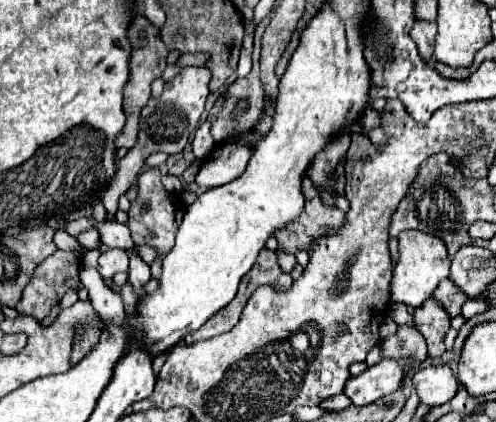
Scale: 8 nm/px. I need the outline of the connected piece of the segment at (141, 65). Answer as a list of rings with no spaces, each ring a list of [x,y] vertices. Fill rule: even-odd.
[[[133,25],[129,29],[129,37],[131,37],[131,43],[135,45],[135,49],[133,49],[133,59],[131,59],[131,81],[127,83],[127,97],[125,97],[125,105],[123,105],[127,109],[127,125],[125,125],[123,133],[119,135],[119,147],[129,147],[129,149],[137,143],[137,137],[139,137],[139,113],[147,105],[147,101],[151,97],[151,83],[153,83],[153,79],[163,75],[165,65],[167,65],[167,49],[165,49],[165,45],[161,41],[159,29],[151,25],[151,27],[145,29],[145,33],[149,33],[149,49],[139,49],[137,41],[135,41]]]

